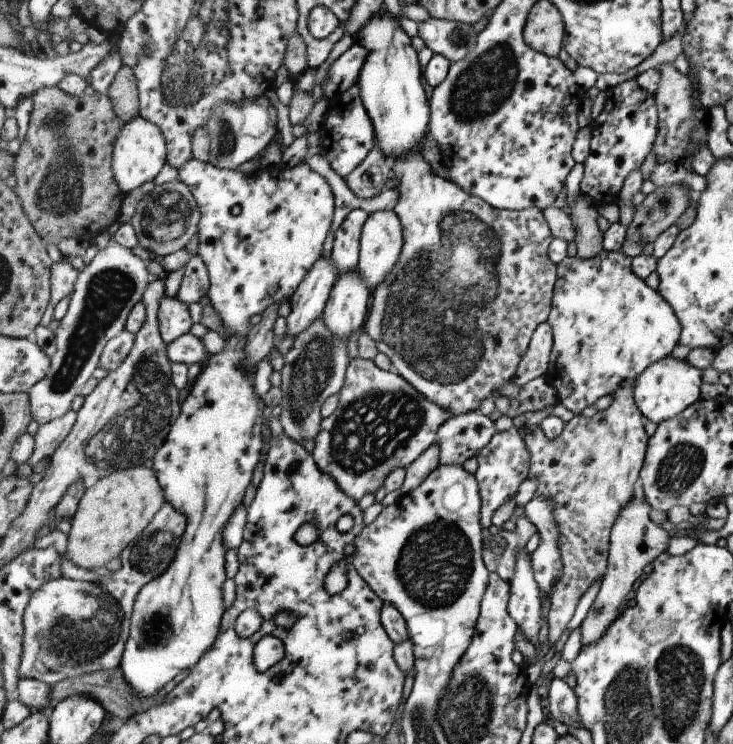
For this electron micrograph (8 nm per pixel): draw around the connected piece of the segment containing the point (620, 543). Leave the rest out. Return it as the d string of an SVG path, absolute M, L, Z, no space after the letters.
M639 490L639 493L635 494L635 498L621 509L620 515L613 525L608 569L602 578L602 587L598 597L589 604L590 611L582 622L580 631L582 647L594 643L604 635L611 623L615 622L615 619L625 610L627 596L637 589L637 585L644 578L643 570L666 551L669 537L663 528L659 528L651 520L651 516L649 516L651 507L647 497Z

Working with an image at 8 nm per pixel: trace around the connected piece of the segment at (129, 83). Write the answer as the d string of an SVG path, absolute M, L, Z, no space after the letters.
M124 64L117 73L107 96L111 97L117 116L128 123L140 114L138 78L132 64Z

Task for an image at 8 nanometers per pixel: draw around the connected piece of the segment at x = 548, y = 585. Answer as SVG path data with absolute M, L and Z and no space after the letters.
M537 495L523 507L524 515L536 526L540 535L538 547L532 553L534 575L542 596L551 598L564 573L556 504L549 497Z

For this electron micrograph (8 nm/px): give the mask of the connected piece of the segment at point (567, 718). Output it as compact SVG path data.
M546 675L549 681L548 706L553 719L574 728L584 728L579 720L575 689L564 678Z

